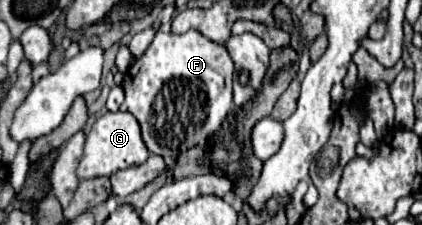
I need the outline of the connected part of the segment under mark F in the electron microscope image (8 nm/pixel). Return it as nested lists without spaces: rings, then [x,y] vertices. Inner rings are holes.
[[[194,29],[182,35],[158,31],[144,55],[124,75],[126,99],[120,111],[136,117],[150,153],[174,161],[188,149],[204,147],[235,110],[233,74],[234,61],[226,45],[210,41]]]

